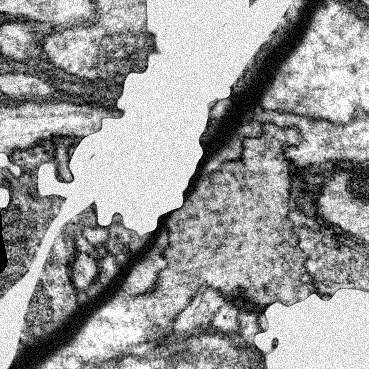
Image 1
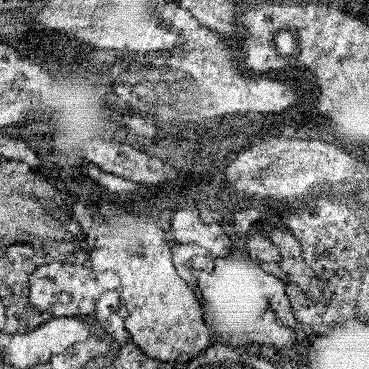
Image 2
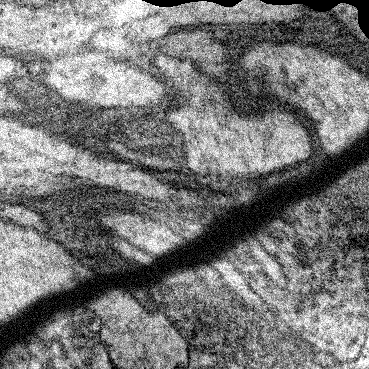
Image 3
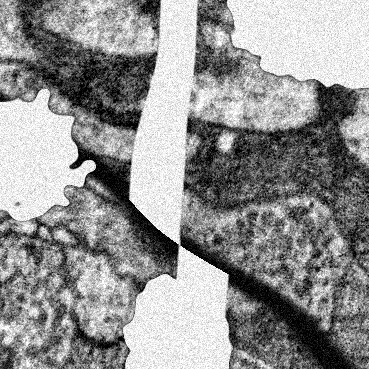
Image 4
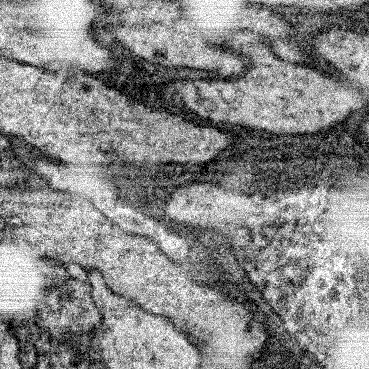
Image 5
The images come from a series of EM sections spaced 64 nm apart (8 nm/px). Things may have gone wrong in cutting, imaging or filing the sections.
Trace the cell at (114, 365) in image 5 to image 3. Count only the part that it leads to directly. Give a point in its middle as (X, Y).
(141, 344)

